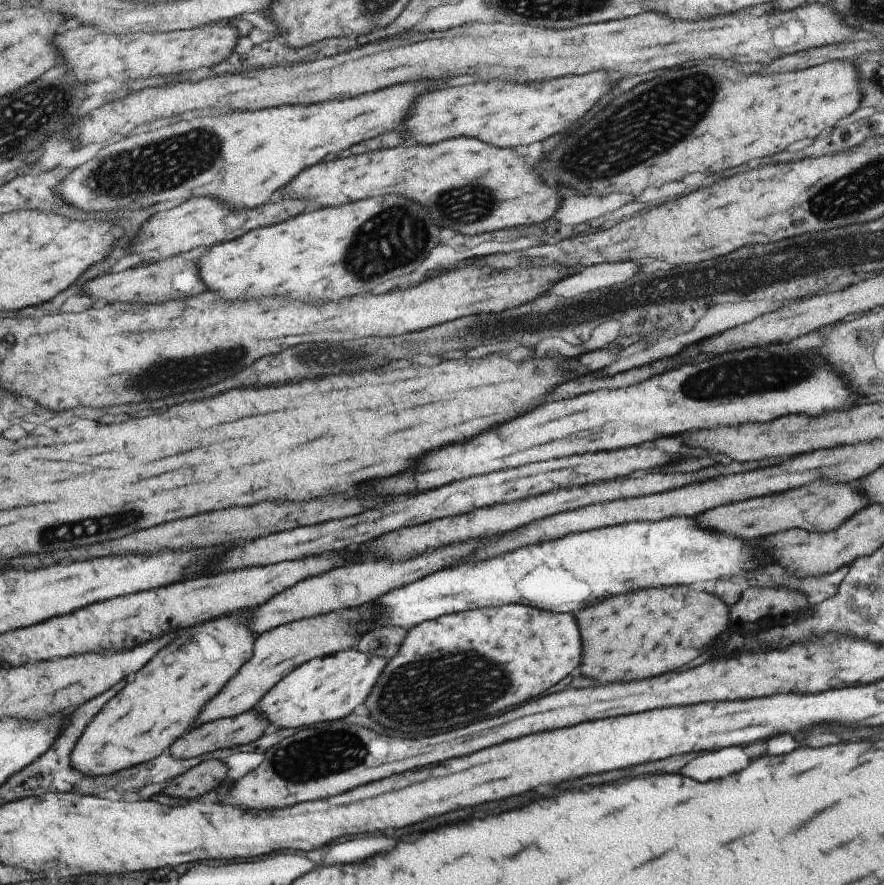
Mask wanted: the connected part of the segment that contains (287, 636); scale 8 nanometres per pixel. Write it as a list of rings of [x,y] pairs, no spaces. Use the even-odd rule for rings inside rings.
[[[361,606],[359,610],[339,610],[333,614],[323,614],[315,618],[305,618],[299,622],[291,622],[285,626],[277,626],[269,632],[263,632],[257,636],[253,646],[253,658],[239,668],[239,672],[225,684],[225,688],[213,697],[209,704],[203,706],[191,728],[215,719],[222,719],[240,715],[245,711],[251,711],[256,702],[269,690],[277,680],[281,680],[287,672],[297,668],[299,664],[311,660],[335,654],[337,650],[346,651],[355,648],[360,638],[357,626],[365,624],[365,631],[369,629],[369,620],[373,616],[367,616],[373,612],[367,612],[367,606]]]

